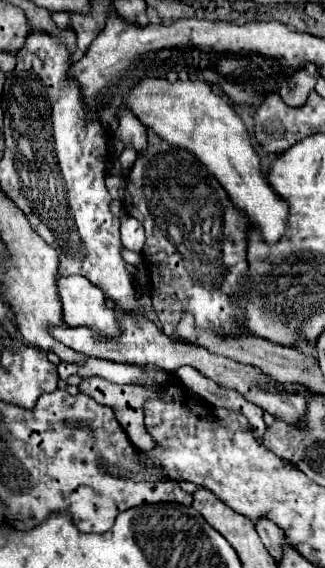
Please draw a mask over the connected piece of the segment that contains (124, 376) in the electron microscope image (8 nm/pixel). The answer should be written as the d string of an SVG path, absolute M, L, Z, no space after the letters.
M84 355L83 363L69 363L60 361L58 365L60 379L68 379L70 375L79 375L82 378L98 376L120 385L135 384L140 385L146 379L146 373L140 367L134 365L118 365L118 363L87 357Z

